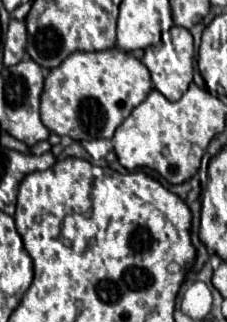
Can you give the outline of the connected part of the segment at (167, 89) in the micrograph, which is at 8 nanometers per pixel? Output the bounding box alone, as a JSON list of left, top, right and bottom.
[143,26,195,100]

